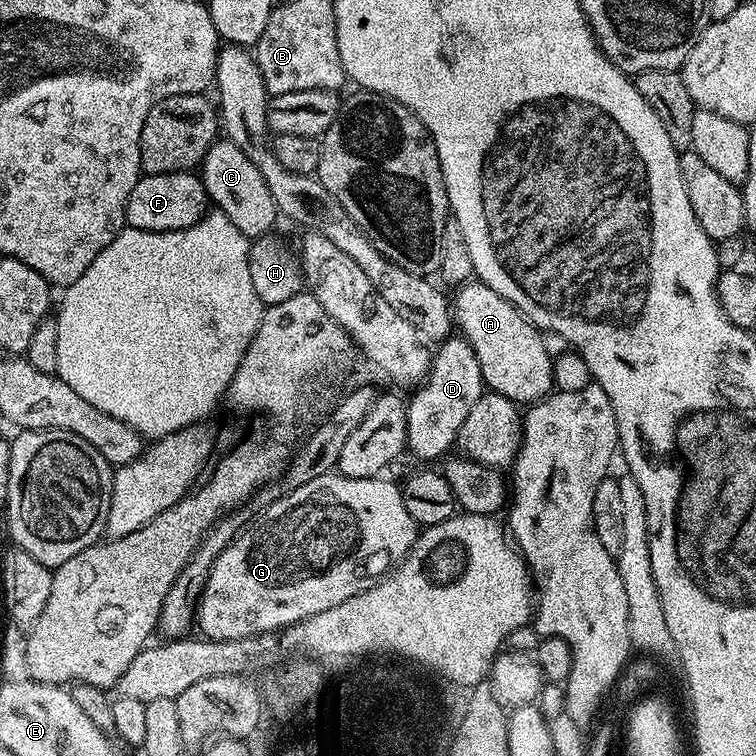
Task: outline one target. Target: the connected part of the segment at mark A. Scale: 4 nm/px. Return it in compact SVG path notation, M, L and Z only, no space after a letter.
M469 282L459 285L455 289L456 300L451 301L454 324L462 333L464 339L470 342L474 354L478 354L478 366L482 370L482 378L485 385L491 391L502 394L508 400L512 400L517 406L531 406L537 400L543 400L553 391L552 361L553 353L548 353L544 345L545 337L541 329L537 328L527 316L521 314L509 300L502 298L490 286L479 282Z

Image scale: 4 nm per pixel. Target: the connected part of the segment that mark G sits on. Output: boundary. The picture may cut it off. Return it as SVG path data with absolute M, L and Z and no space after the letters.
M333 470L318 478L310 478L310 482L306 482L302 486L285 491L284 495L267 505L263 509L264 513L249 528L247 525L236 539L218 554L213 562L208 581L200 595L199 604L196 605L194 624L198 630L200 627L199 635L210 640L241 640L251 636L279 633L281 630L289 628L291 624L299 624L300 621L310 618L314 614L322 614L322 610L330 610L330 606L338 606L338 602L346 602L346 598L356 596L365 588L371 588L375 581L395 568L412 549L412 543L416 541L418 535L418 525L414 522L414 518L410 518L410 513L406 511L406 502L401 485L395 484L392 480L384 479L380 476L350 478L349 476L341 476L339 471Z

